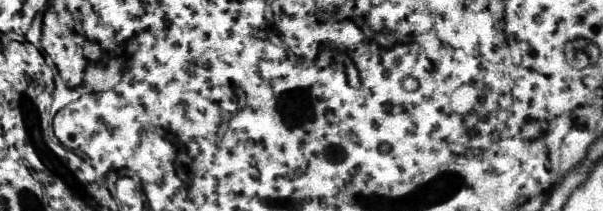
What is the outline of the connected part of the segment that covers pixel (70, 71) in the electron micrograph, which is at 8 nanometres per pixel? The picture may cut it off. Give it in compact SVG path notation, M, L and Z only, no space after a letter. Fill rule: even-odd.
M75 34L75 36L69 36L69 38L61 38L61 40L63 40L61 42L63 54L59 54L57 58L53 56L51 60L55 62L61 80L67 86L75 88L83 82L85 69L89 66L89 60L85 60L83 56L83 44L86 39L80 34Z

